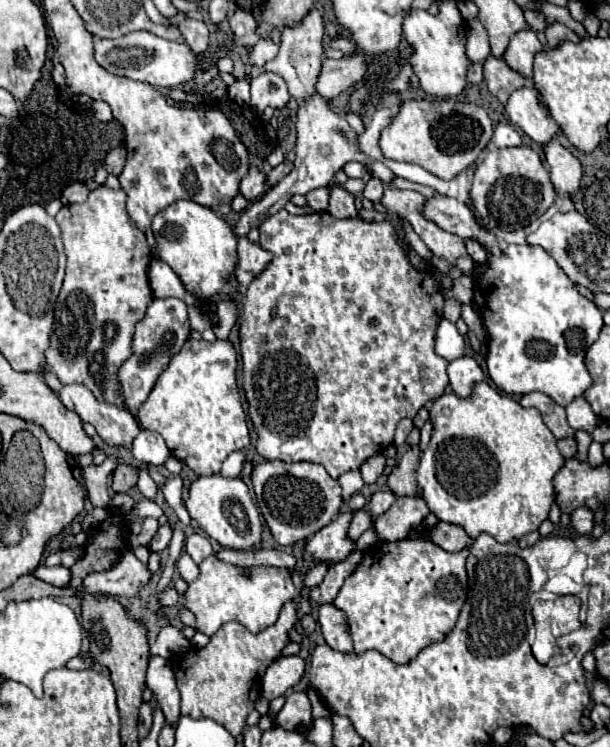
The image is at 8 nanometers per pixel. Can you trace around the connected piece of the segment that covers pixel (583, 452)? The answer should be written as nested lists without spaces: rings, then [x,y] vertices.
[[[576,431],[576,443],[578,443],[578,461],[586,461],[588,459],[588,445],[592,443],[590,433]]]

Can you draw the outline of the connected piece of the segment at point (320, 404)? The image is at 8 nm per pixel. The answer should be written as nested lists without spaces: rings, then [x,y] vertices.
[[[392,183],[384,187],[382,195],[382,205],[386,207],[386,217],[382,223],[376,221],[362,221],[360,217],[356,219],[336,219],[328,211],[316,211],[308,215],[290,215],[286,209],[280,209],[278,213],[270,215],[258,229],[260,229],[260,247],[270,251],[274,257],[272,261],[264,267],[264,271],[250,283],[246,299],[242,303],[242,313],[240,313],[240,351],[242,351],[242,365],[244,365],[244,391],[248,399],[248,415],[258,431],[258,443],[256,449],[264,459],[280,459],[286,463],[294,461],[312,461],[312,463],[322,463],[330,477],[338,479],[340,475],[360,469],[360,465],[370,459],[372,455],[384,453],[386,447],[394,441],[394,429],[400,419],[404,417],[414,417],[420,407],[424,407],[428,401],[436,401],[446,385],[448,385],[448,375],[446,367],[448,361],[444,357],[438,357],[434,353],[434,333],[440,323],[440,311],[444,309],[444,293],[440,287],[442,273],[436,273],[436,269],[420,271],[410,265],[406,251],[402,247],[402,239],[396,231],[396,223],[402,225],[404,221],[414,227],[414,231],[420,235],[420,239],[426,243],[426,247],[432,251],[436,257],[444,257],[452,267],[456,267],[458,257],[468,257],[466,251],[466,241],[454,233],[448,233],[440,229],[434,221],[428,221],[422,215],[422,207],[428,199],[416,191],[406,191],[398,189]]]

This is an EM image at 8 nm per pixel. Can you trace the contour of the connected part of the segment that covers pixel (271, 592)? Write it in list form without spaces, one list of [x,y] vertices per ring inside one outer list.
[[[210,555],[200,563],[200,577],[184,593],[186,607],[196,615],[196,629],[214,635],[224,623],[238,621],[248,631],[258,633],[278,621],[284,603],[296,597],[296,587],[288,569],[278,567],[236,567]]]

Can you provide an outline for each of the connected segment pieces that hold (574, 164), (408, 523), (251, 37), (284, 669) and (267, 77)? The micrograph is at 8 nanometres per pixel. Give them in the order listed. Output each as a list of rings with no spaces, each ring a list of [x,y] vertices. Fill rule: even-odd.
[[[552,137],[546,143],[544,153],[550,165],[550,177],[552,177],[554,189],[562,195],[572,195],[578,189],[580,177],[582,177],[580,161],[566,147],[560,145],[558,137]]]
[[[418,495],[398,497],[394,505],[376,519],[376,531],[382,541],[400,541],[410,529],[418,529],[430,515],[426,501]]]
[[[238,9],[232,17],[230,17],[230,27],[236,35],[236,41],[240,47],[254,47],[260,40],[256,35],[256,20],[251,13],[246,13],[242,9]]]
[[[298,655],[276,659],[262,677],[262,697],[270,701],[284,695],[288,689],[298,685],[302,675],[304,675],[304,659],[300,659]]]
[[[264,71],[258,77],[254,77],[250,83],[250,91],[252,91],[252,107],[256,107],[258,111],[264,111],[266,107],[282,111],[290,103],[286,81],[270,71]]]

